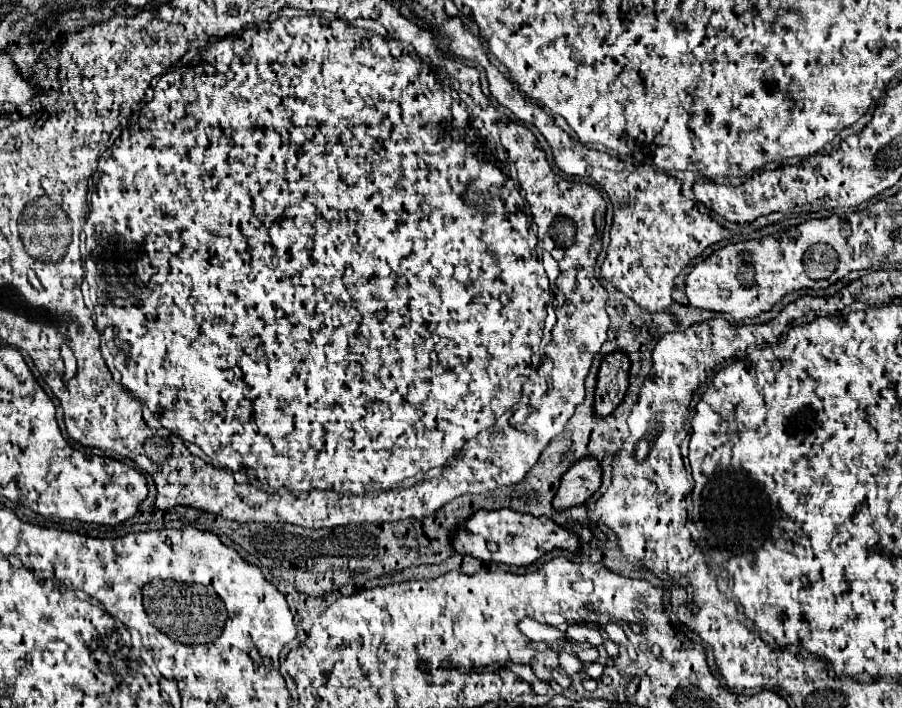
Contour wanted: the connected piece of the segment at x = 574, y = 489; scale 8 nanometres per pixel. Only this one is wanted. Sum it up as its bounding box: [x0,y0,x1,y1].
[554,456,602,510]

